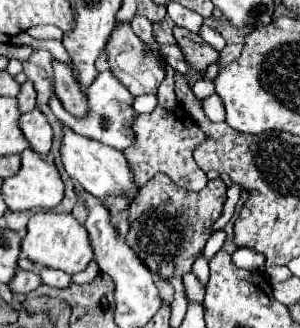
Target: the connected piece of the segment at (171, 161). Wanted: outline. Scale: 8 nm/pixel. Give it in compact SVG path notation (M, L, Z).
M166 65L166 79L158 87L158 105L150 115L138 115L132 123L132 131L136 135L136 141L132 147L124 151L124 157L128 159L130 171L134 175L134 183L138 187L144 187L156 173L166 173L178 187L184 187L188 191L200 191L206 187L206 173L198 169L192 149L196 149L204 139L204 131L194 123L190 115L182 109L178 99L174 97L174 69Z

